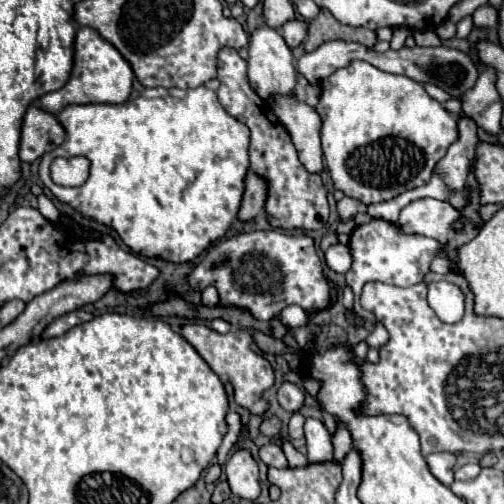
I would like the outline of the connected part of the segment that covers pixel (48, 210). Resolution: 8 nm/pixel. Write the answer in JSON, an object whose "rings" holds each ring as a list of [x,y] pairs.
{"rings":[[[41,194],[37,197],[38,210],[50,221],[57,221],[60,218],[60,213],[54,203],[46,195]]]}

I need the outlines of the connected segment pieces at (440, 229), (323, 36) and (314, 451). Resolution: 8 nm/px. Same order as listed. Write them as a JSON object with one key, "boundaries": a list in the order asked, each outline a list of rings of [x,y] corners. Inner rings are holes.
{"boundaries":[[[[427,198],[425,208],[423,200],[415,200],[407,208],[403,208],[397,226],[411,234],[435,238],[441,244],[441,250],[445,250],[449,242],[449,232],[453,230],[453,224],[461,220],[461,216],[463,212],[453,208],[449,202]]],[[[321,10],[317,18],[309,22],[309,36],[305,42],[305,50],[313,52],[317,46],[329,40],[345,40],[345,42],[359,42],[367,48],[373,48],[377,42],[377,36],[373,30],[367,28],[351,28],[341,24],[331,12]]],[[[317,418],[305,420],[305,438],[307,438],[307,458],[311,464],[333,460],[331,434],[321,420],[317,420]]]]}

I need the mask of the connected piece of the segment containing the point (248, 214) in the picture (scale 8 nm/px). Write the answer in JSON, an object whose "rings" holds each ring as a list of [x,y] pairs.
{"rings":[[[253,170],[245,176],[245,196],[239,210],[239,220],[251,220],[265,210],[267,202],[267,182]]]}

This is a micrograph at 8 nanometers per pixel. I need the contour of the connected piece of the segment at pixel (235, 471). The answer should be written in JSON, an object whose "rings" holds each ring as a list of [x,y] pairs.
{"rings":[[[237,450],[225,464],[227,482],[231,492],[245,500],[255,500],[261,492],[259,488],[259,468],[249,450]]]}

